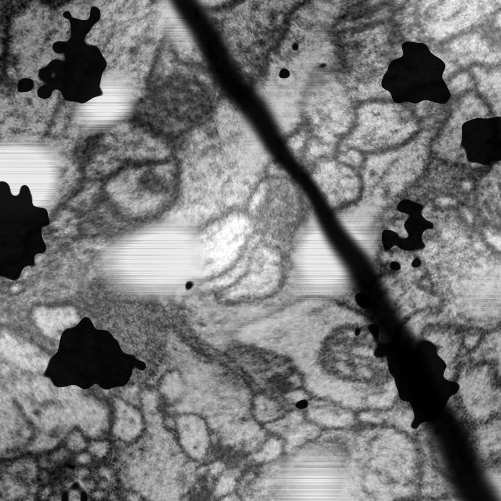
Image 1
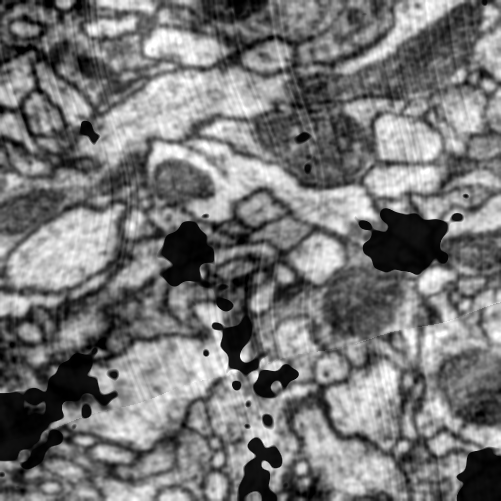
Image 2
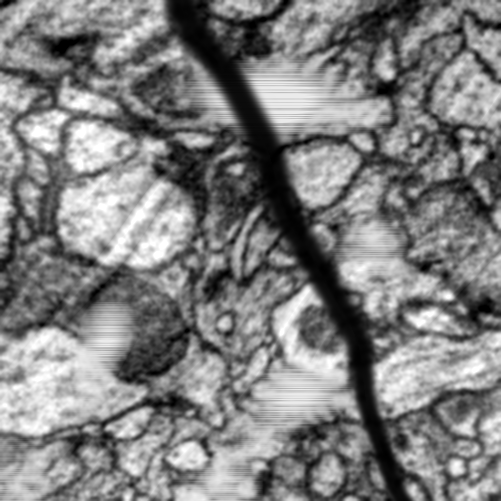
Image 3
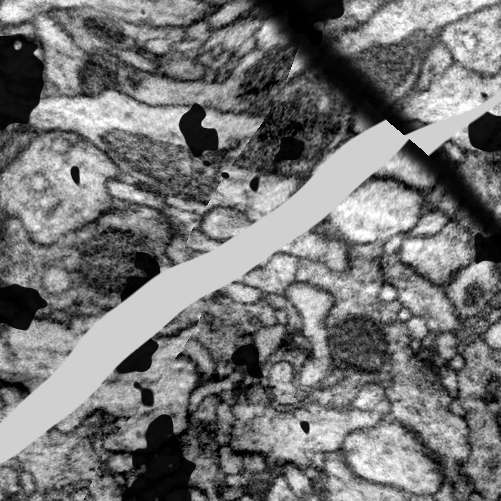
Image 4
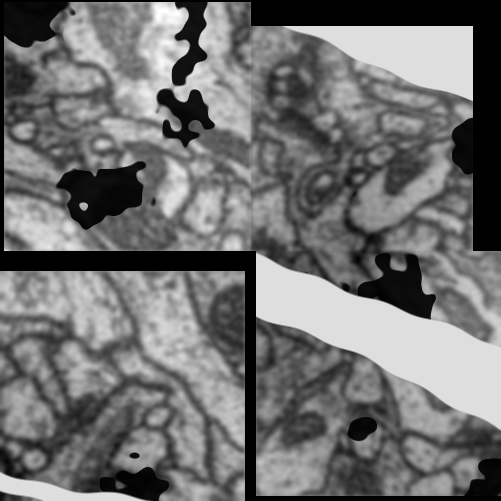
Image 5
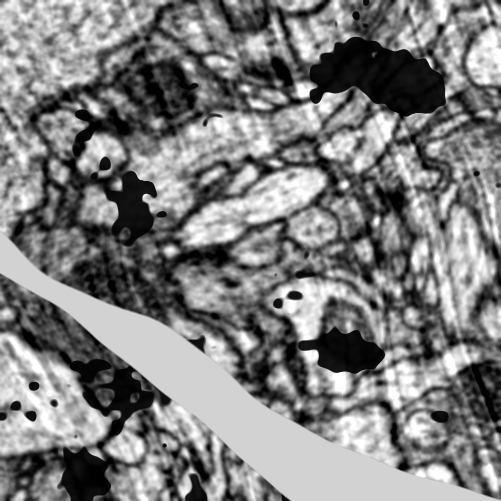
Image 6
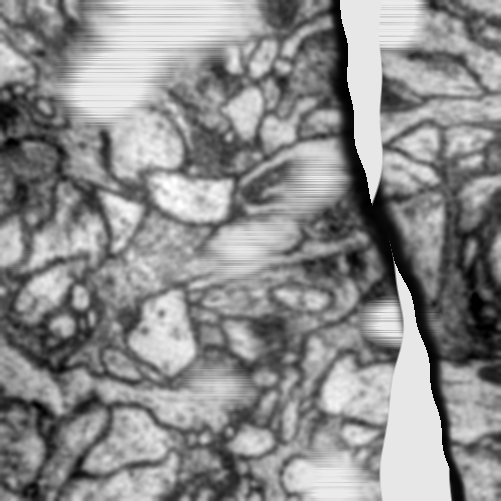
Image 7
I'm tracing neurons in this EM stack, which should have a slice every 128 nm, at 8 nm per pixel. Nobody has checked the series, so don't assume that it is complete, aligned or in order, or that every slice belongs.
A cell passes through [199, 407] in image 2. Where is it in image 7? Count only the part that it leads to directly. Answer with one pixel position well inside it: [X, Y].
[269, 401]

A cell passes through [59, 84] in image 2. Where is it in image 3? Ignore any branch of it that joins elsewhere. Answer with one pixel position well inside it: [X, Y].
[94, 146]

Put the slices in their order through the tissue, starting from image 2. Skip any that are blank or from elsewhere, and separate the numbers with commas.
2, 4, 7, 3, 6, 1, 5

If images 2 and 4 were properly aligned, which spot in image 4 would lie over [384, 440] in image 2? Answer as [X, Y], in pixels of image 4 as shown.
[425, 477]

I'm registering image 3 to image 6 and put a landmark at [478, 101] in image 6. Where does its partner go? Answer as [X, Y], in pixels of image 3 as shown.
[450, 159]

